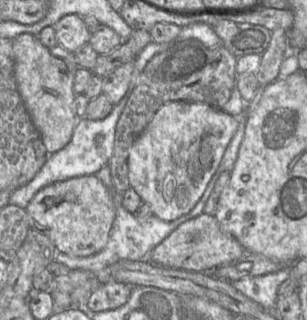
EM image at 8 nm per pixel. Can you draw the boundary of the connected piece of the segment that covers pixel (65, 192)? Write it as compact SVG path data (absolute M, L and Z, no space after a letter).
M96 175L81 176L42 188L25 208L31 230L45 234L56 250L71 257L87 257L100 252L108 243L115 220L113 190L108 189Z

